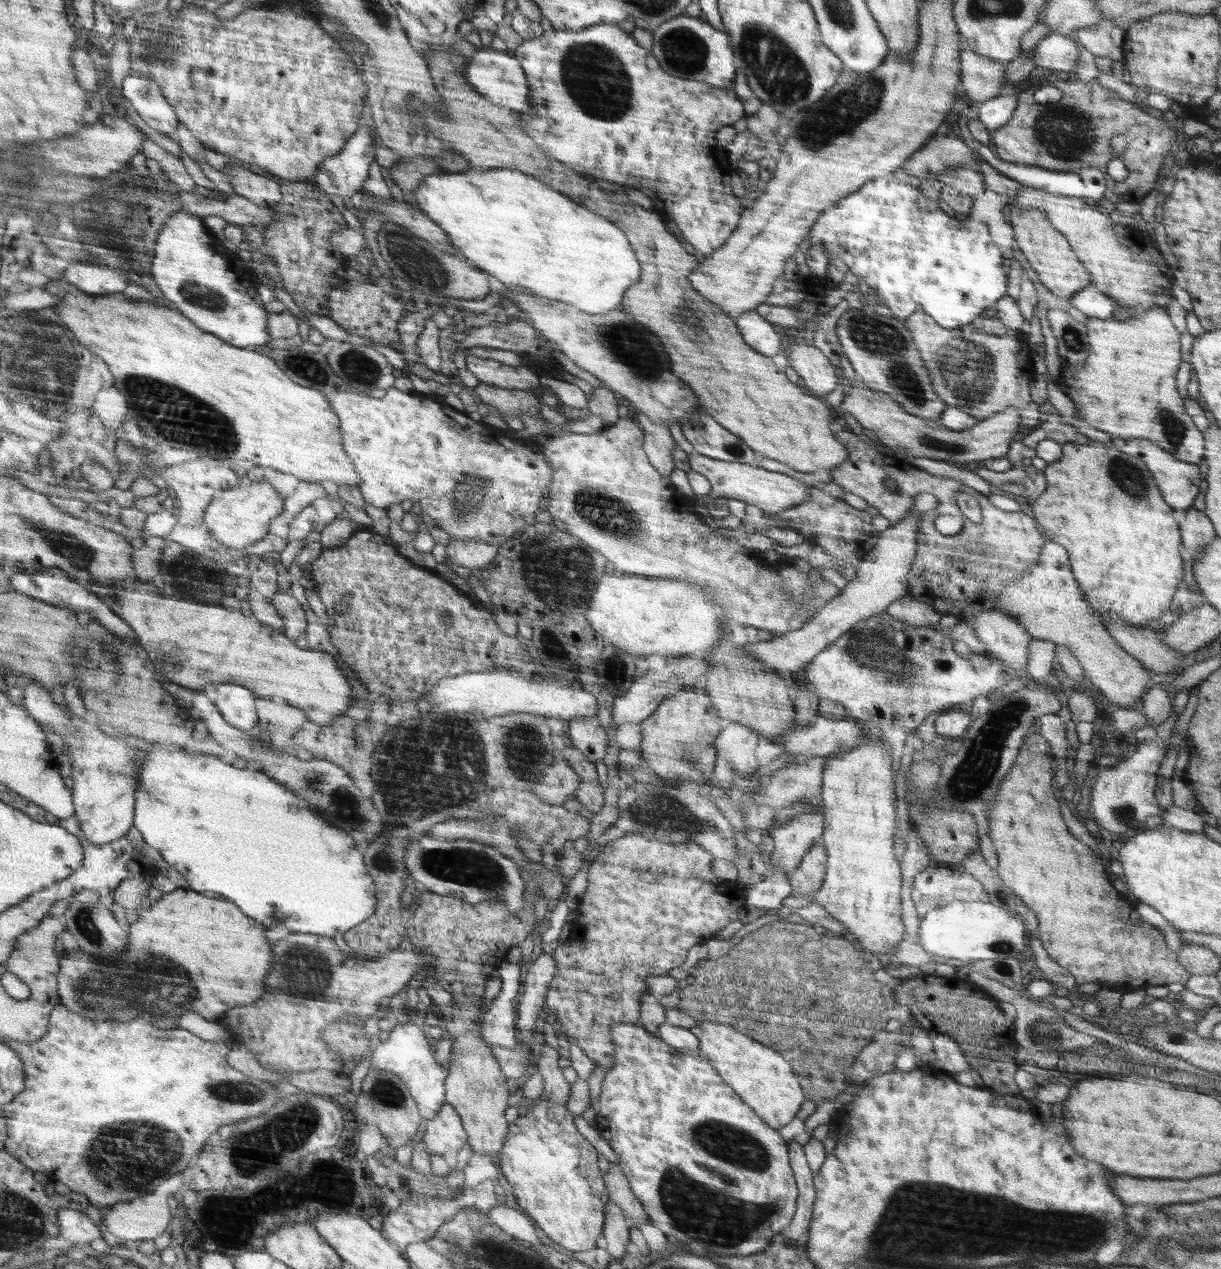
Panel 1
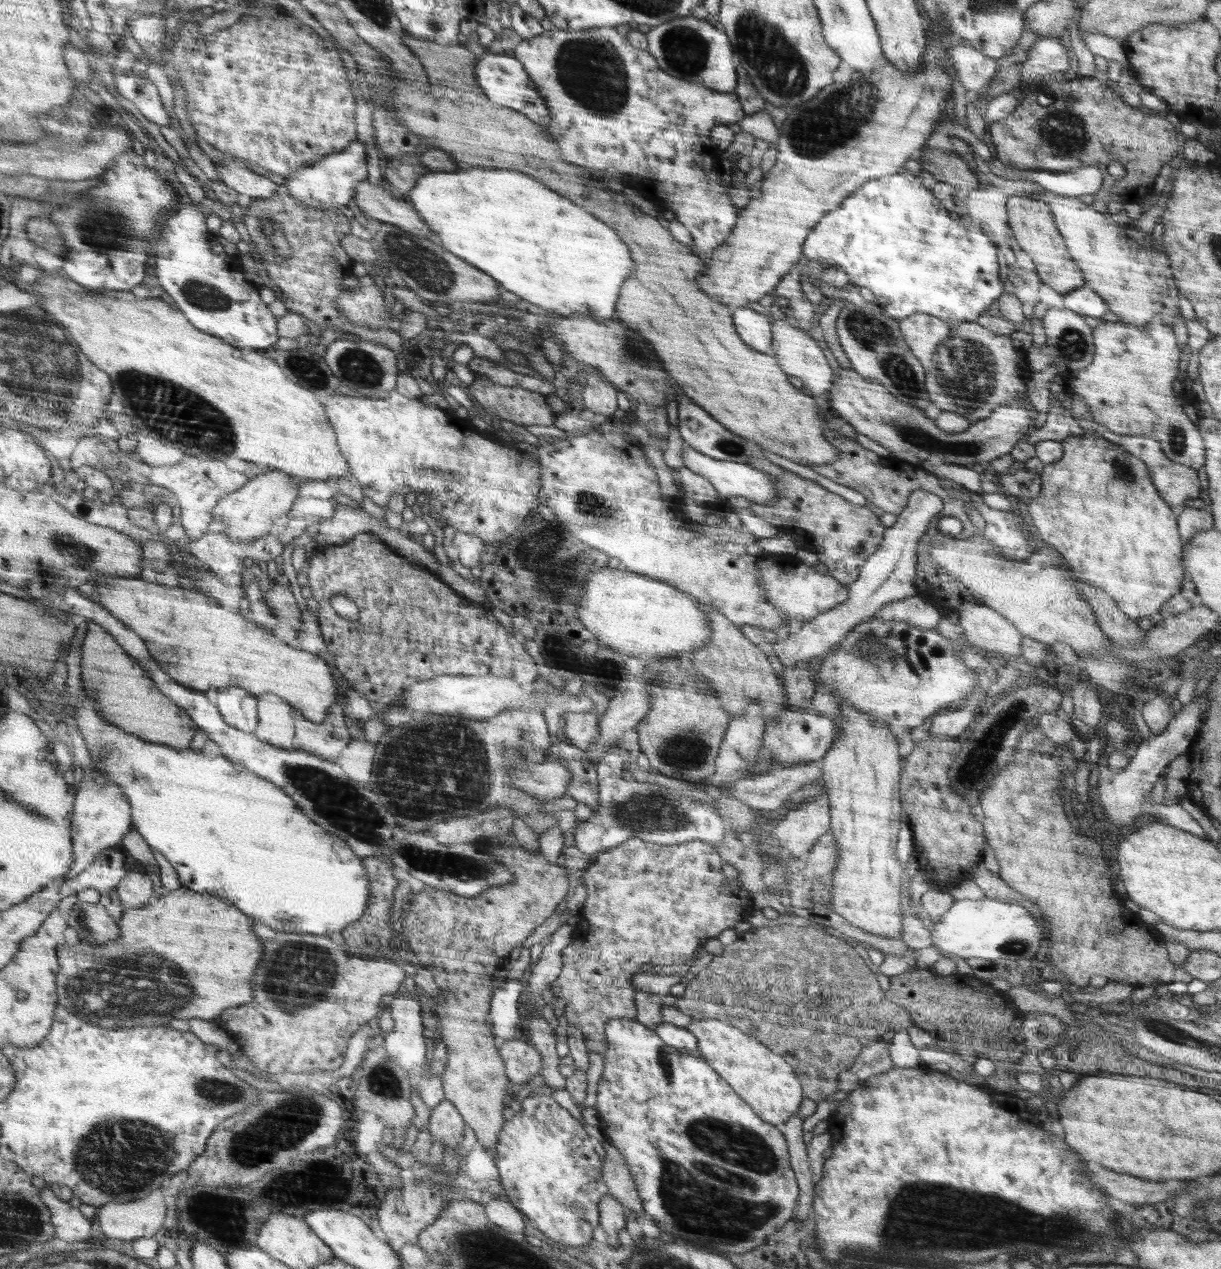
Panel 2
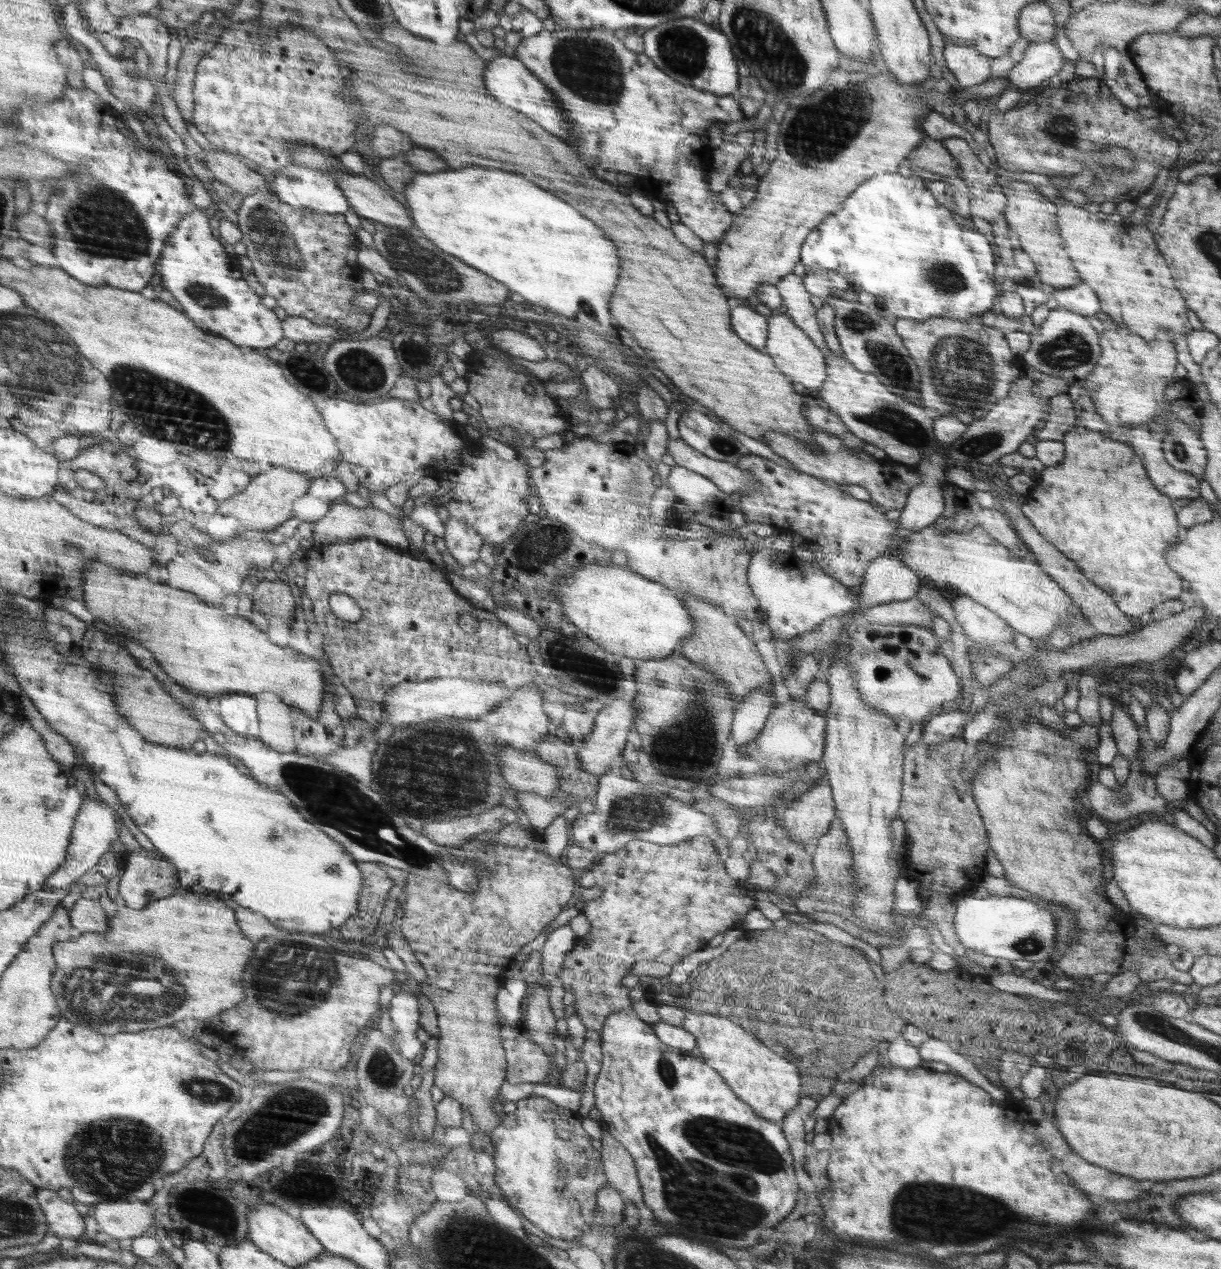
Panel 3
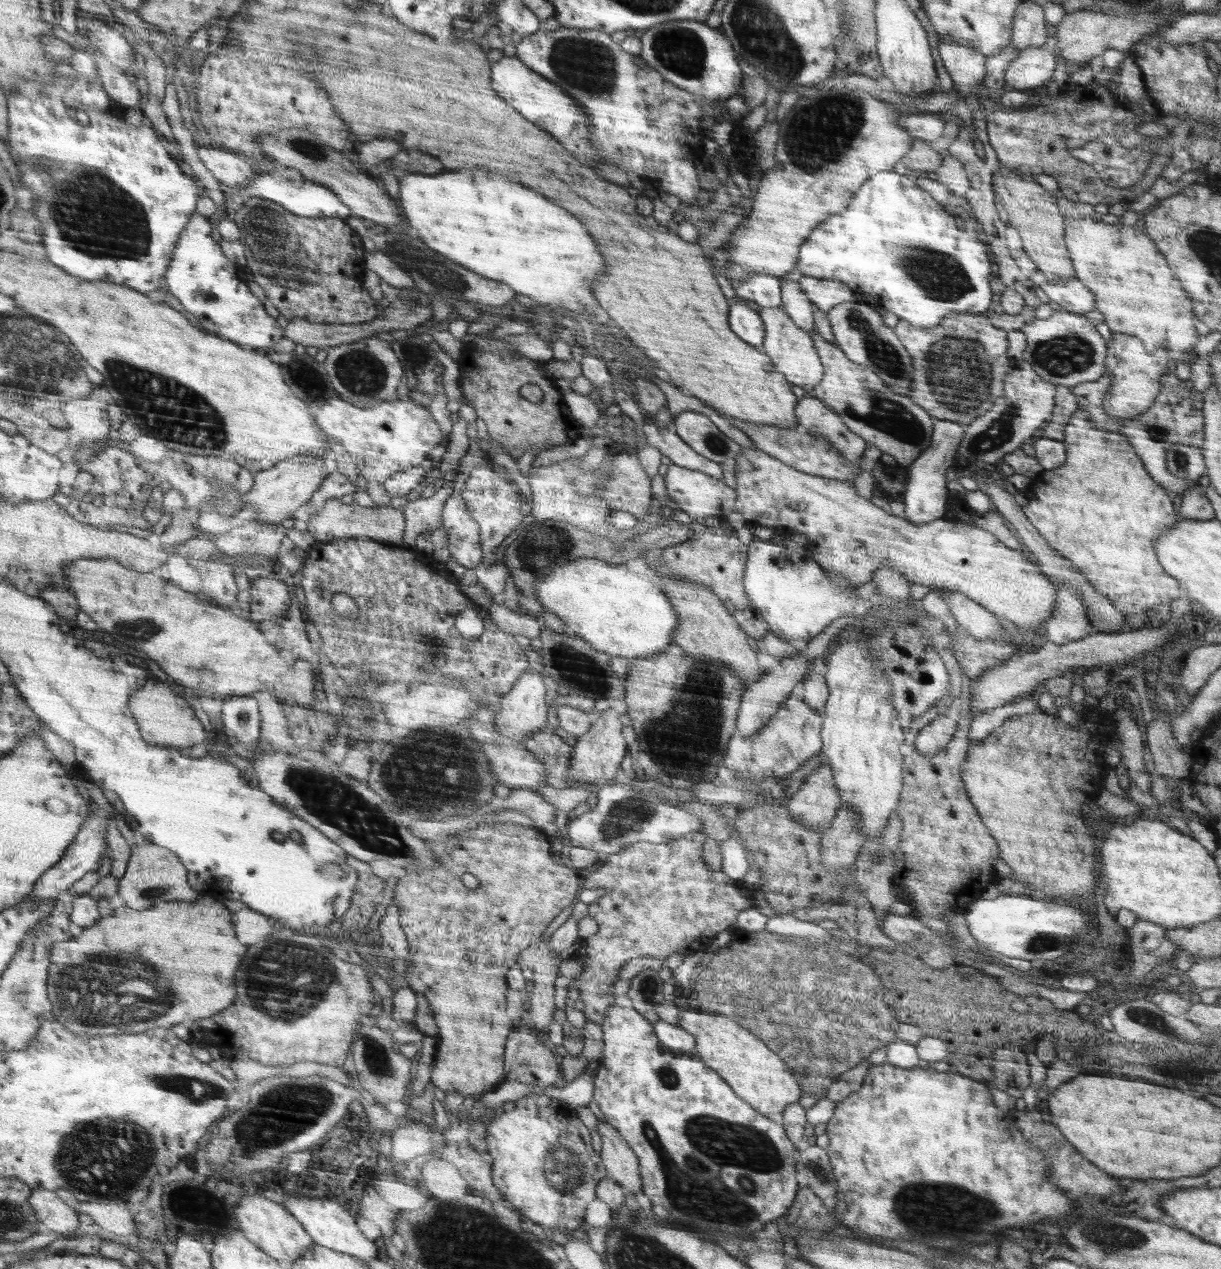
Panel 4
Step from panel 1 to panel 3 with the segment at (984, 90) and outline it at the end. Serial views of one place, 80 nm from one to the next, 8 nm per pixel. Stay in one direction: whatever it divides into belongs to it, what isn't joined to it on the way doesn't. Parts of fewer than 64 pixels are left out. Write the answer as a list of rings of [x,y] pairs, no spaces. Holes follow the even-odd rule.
[[[954,44],[943,52],[946,66],[962,88],[982,84],[992,77],[993,58],[984,55],[975,46]]]

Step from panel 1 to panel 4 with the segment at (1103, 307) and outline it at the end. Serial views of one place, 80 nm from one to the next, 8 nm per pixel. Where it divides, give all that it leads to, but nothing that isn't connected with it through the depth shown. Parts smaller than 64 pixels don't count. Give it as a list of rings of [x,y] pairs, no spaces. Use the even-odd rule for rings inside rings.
[[[1077,278],[1070,281],[1039,280],[1039,287],[1046,293],[1049,300],[1056,302],[1061,311],[1073,314],[1086,314],[1095,310],[1094,293],[1082,286]]]

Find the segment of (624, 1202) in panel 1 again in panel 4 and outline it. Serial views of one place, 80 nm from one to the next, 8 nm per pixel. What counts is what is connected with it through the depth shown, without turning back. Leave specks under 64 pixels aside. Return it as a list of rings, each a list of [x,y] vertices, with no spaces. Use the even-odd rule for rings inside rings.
[[[599,1121],[597,1127],[602,1139],[602,1162],[606,1164],[608,1176],[626,1193],[637,1196],[643,1188],[640,1184],[644,1183],[640,1182],[636,1152],[632,1152],[633,1148],[618,1134],[617,1127],[608,1121]]]

